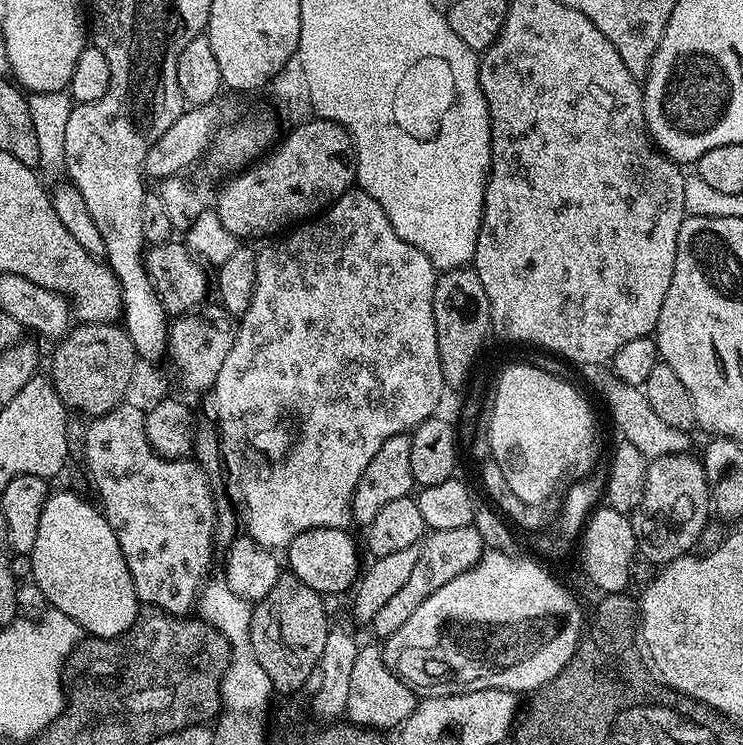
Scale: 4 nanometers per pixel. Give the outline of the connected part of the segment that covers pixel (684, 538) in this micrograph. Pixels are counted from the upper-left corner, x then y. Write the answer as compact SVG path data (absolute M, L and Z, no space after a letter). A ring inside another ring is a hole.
M692 454L655 457L645 472L644 493L638 505L639 512L640 521L637 519L634 527L636 529L636 546L641 557L649 555L650 563L656 564L655 566L663 566L678 559L679 556L685 555L686 550L691 549L688 547L691 546L692 540L698 539L703 534L708 522L708 514L710 516L712 512L711 496L703 463L697 457L695 460ZM652 536L654 539L660 540L660 545L653 552Z

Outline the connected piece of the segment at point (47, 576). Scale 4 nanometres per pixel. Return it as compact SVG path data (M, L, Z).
M53 491L49 495L42 506L42 518L38 518L38 539L30 553L32 580L52 603L49 605L55 611L66 614L66 618L74 618L89 637L112 640L130 630L142 611L142 605L136 596L134 578L130 578L122 546L118 546L118 538L114 538L114 530L110 530L110 522L106 522L103 511L92 504L87 504L76 492Z

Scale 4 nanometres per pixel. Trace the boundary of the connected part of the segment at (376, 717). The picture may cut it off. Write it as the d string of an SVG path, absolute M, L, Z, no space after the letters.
M364 644L354 658L354 670L350 673L350 698L346 698L346 716L361 728L399 729L415 710L418 696L391 668L386 666L383 651L372 644Z

